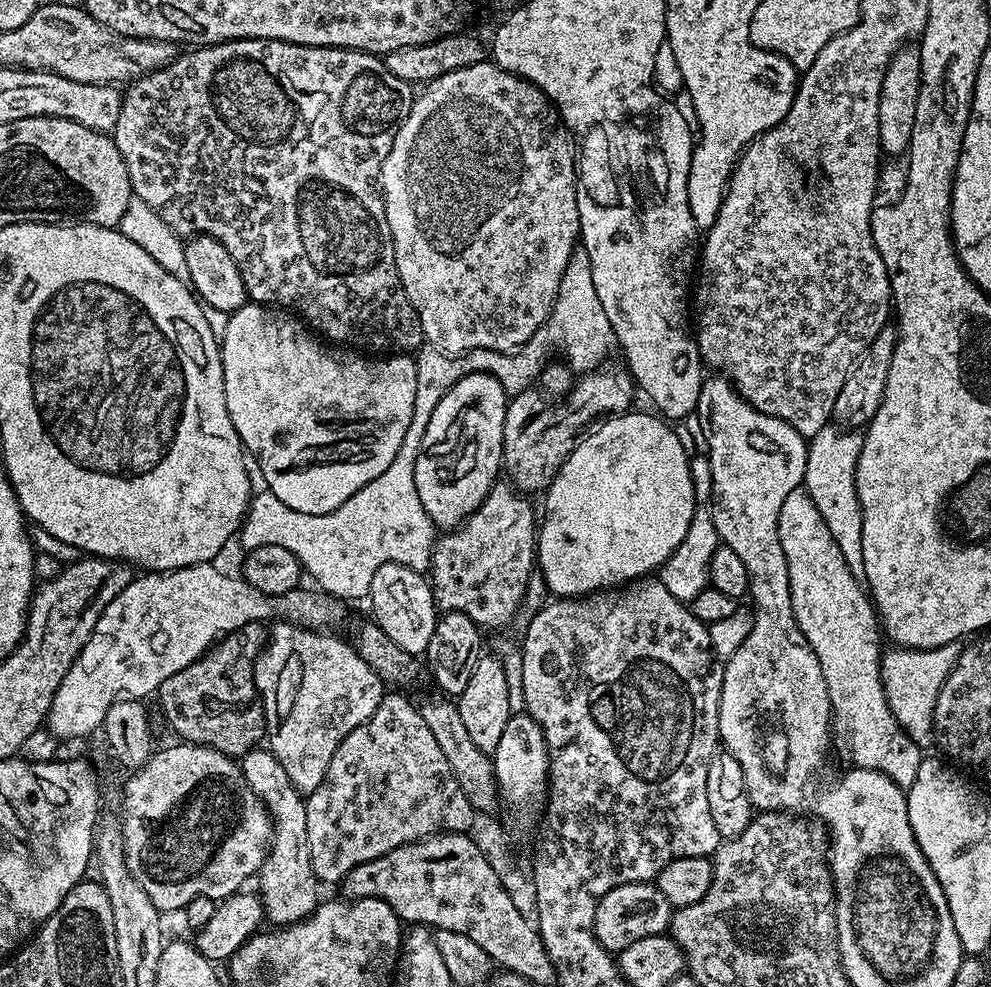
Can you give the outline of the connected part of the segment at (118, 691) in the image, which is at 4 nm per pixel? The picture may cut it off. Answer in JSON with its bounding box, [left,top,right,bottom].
[46,562,342,742]

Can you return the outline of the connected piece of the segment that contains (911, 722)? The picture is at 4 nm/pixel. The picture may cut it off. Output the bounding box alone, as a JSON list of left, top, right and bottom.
[881,643,961,746]

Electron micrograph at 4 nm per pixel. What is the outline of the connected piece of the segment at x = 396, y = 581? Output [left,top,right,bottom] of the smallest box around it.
[368,564,438,658]

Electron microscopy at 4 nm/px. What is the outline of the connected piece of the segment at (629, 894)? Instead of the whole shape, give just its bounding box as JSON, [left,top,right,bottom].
[594,882,673,954]

